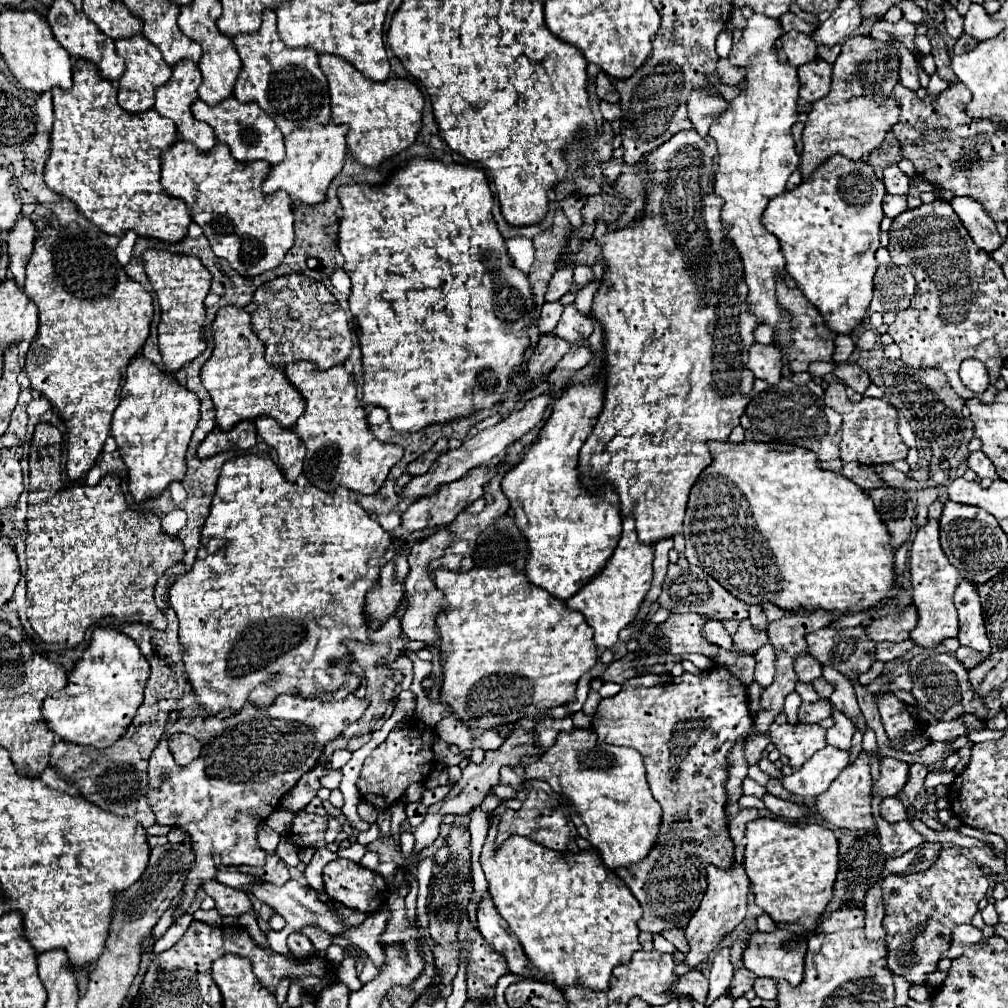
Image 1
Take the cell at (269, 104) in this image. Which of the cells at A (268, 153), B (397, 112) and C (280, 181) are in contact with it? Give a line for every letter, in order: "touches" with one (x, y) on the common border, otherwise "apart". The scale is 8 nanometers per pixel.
A: touches (263, 110)
B: touches (327, 86)
C: touches (307, 127)

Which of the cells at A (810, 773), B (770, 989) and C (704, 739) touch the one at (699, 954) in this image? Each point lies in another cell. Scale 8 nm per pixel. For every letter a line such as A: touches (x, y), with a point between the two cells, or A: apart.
A: apart
B: apart
C: touches (705, 887)

